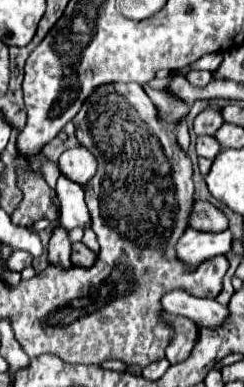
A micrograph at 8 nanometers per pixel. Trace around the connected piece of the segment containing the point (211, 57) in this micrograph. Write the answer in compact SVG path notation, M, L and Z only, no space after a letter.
M211 53L204 55L201 59L192 63L189 68L190 70L207 70L214 72L222 62L222 53Z

